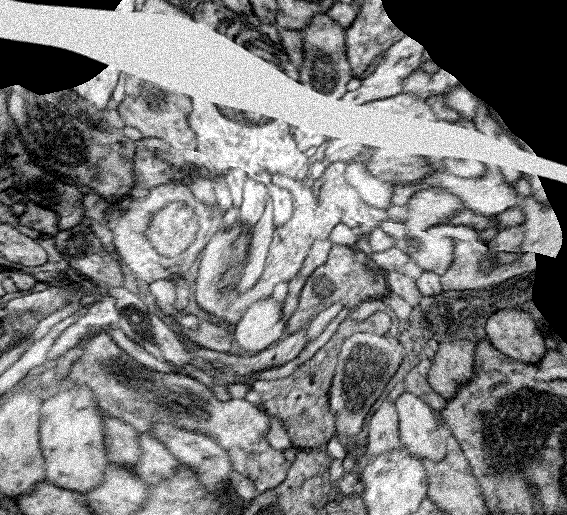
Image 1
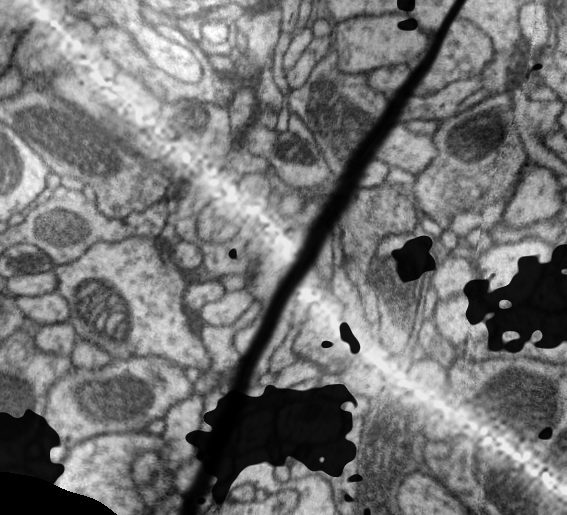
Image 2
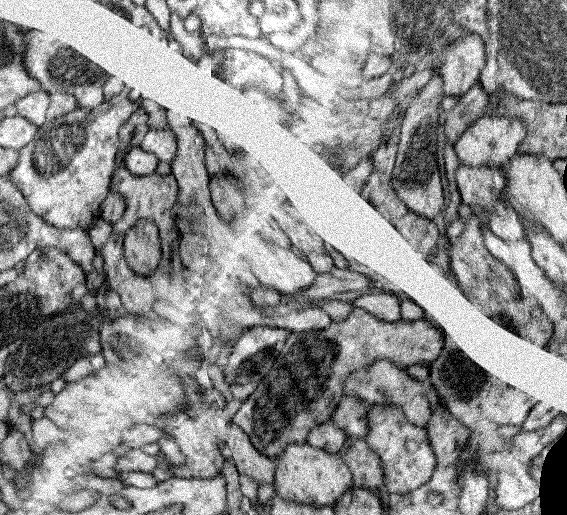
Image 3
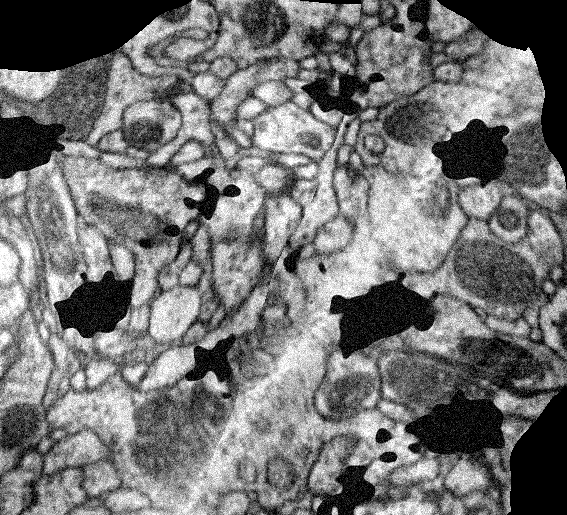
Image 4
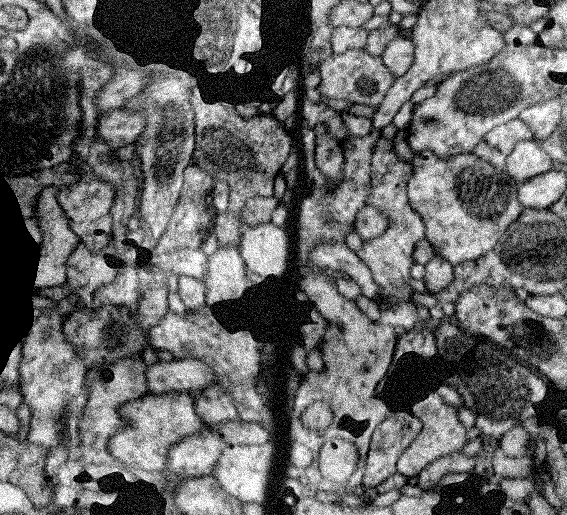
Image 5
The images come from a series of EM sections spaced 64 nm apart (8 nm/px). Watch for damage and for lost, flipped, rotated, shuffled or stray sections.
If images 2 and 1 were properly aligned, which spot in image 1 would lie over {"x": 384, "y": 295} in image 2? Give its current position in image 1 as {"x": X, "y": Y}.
{"x": 370, "y": 351}

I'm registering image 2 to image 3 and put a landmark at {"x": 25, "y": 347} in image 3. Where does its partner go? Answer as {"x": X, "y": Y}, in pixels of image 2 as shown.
{"x": 104, "y": 112}

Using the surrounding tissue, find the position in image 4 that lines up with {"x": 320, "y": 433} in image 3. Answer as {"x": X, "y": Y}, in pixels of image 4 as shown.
{"x": 139, "y": 495}

